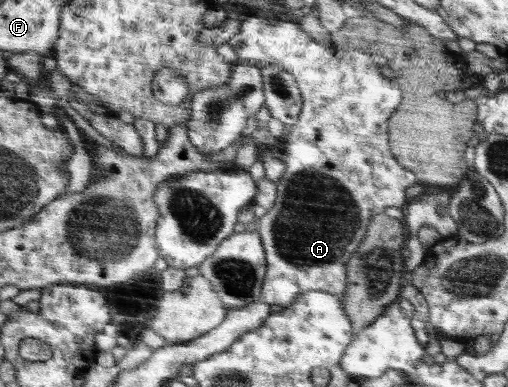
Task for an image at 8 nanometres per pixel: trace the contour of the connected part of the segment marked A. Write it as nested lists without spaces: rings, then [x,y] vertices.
[[[244,17],[240,30],[227,43],[234,49],[239,63],[268,63],[290,72],[304,99],[304,109],[296,125],[283,138],[285,170],[277,183],[274,206],[260,218],[257,233],[269,260],[262,301],[267,304],[292,305],[301,294],[323,291],[340,296],[346,291],[346,263],[366,236],[370,219],[382,214],[386,207],[405,207],[409,201],[406,189],[416,182],[414,172],[402,167],[392,153],[389,141],[389,122],[402,100],[402,91],[380,73],[364,49],[342,50],[318,42],[302,30],[297,22],[264,20]]]

